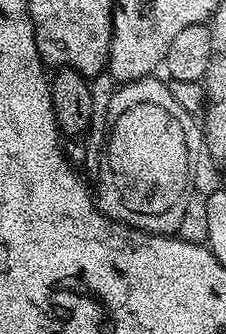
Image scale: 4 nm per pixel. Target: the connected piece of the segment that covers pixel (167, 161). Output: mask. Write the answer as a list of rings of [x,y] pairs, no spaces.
[[[150,76],[116,87],[111,96],[107,129],[101,163],[95,172],[95,201],[101,213],[144,234],[172,235],[179,228],[179,220],[183,220],[183,212],[187,212],[189,185],[193,182],[193,150],[200,151],[203,146],[198,119],[175,100],[164,81]]]

